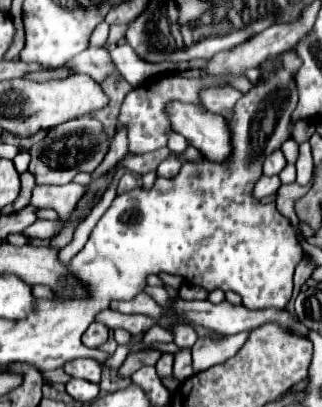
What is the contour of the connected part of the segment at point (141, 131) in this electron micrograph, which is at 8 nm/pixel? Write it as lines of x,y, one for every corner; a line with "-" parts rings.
161,75
155,77
153,81
147,81
145,85
133,89
123,105
121,105
121,115
119,115
119,125
125,125
129,129
129,151
131,153
147,153
155,151
159,147
167,145
167,131
171,129
169,119
165,115
165,105
169,101
183,101
183,103
199,103
199,91
205,87
221,87
225,85
221,79
185,79
185,77
171,77
171,75

